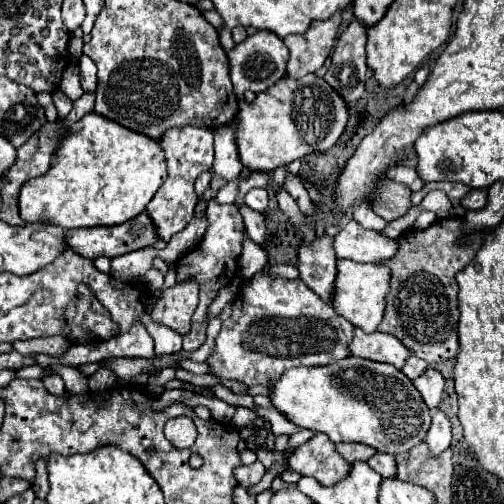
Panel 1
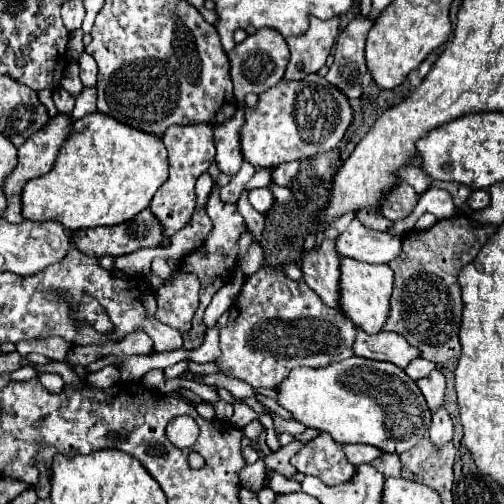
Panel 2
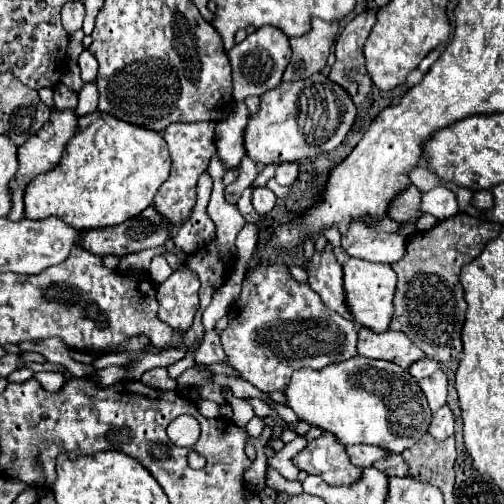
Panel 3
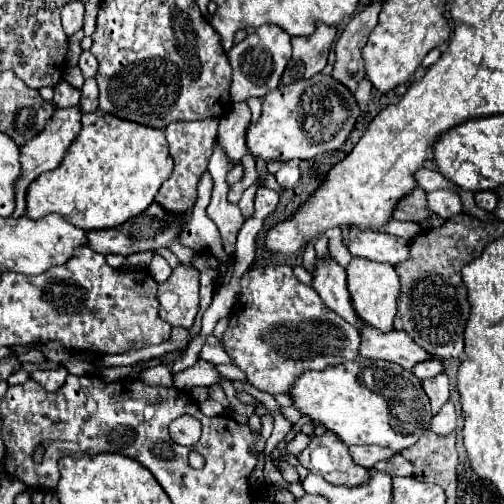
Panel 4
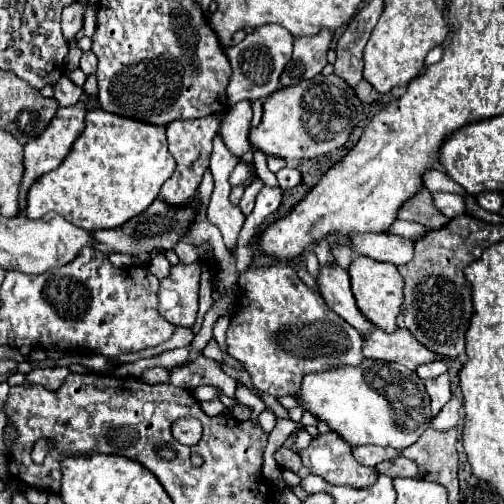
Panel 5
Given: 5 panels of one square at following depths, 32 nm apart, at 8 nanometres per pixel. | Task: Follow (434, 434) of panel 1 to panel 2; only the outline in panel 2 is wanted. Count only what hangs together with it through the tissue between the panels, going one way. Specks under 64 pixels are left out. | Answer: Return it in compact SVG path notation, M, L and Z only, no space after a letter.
M438 408L432 414L432 424L428 430L428 438L436 448L442 448L452 440L452 420L444 408Z

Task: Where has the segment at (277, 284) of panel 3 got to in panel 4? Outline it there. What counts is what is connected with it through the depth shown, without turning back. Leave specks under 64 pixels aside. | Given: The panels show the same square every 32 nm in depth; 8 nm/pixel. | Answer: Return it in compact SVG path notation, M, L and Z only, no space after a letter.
M274 264L274 266L264 266L264 268L250 268L244 276L242 276L242 292L238 296L238 304L234 304L232 312L230 312L230 324L226 328L226 332L222 334L222 344L224 344L224 350L226 354L230 356L232 364L238 366L244 374L246 374L246 380L256 386L258 390L262 392L268 392L268 394L288 394L290 386L294 384L296 376L300 372L306 372L306 370L322 370L322 368L328 368L328 366L334 366L334 364L344 364L344 362L350 362L350 360L356 360L360 354L358 354L358 346L360 346L360 332L358 328L352 328L352 324L348 324L344 318L336 316L336 312L332 312L330 308L324 306L322 298L318 296L316 290L312 290L310 286L298 282L298 278L292 274L292 268L286 266L286 264Z

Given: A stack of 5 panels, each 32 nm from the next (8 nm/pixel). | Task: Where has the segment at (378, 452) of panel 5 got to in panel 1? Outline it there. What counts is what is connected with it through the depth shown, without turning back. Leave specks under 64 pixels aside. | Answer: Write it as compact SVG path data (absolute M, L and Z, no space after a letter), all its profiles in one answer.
M350 442L350 444L336 444L336 450L340 452L340 456L344 456L346 462L356 462L356 460L368 460L370 456L376 454L374 448L368 448L366 444L356 444L356 442Z

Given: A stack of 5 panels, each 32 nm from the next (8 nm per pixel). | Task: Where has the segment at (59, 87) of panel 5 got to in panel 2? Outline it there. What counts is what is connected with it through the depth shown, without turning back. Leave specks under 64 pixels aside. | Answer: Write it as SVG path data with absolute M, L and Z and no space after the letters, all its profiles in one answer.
M56 88L54 90L54 104L58 108L58 114L70 114L74 108L74 98L64 90L64 88Z

